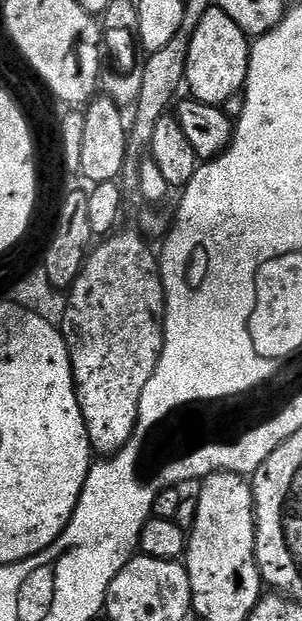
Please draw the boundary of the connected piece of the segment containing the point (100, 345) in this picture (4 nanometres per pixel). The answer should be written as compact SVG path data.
M137 229L121 230L99 241L87 253L80 276L68 291L70 299L60 321L62 336L70 349L74 390L78 393L80 412L88 428L90 448L98 456L115 454L128 444L136 428L144 384L148 384L148 380L152 380L152 372L156 372L166 335L166 289L162 283L159 255L150 251L149 244Z

